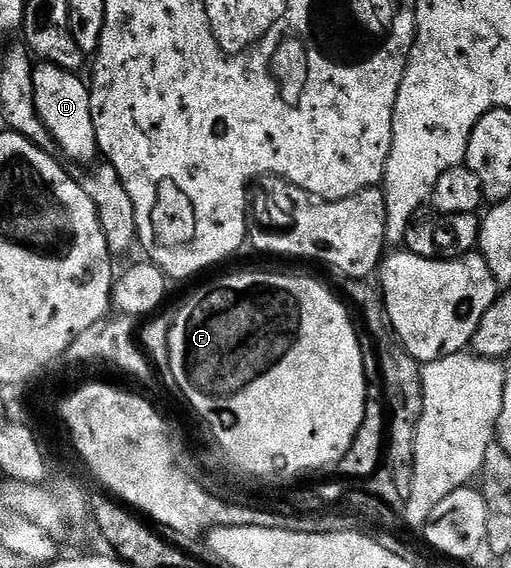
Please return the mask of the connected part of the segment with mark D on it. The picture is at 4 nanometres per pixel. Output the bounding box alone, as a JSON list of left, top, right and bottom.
[33,64,99,164]

